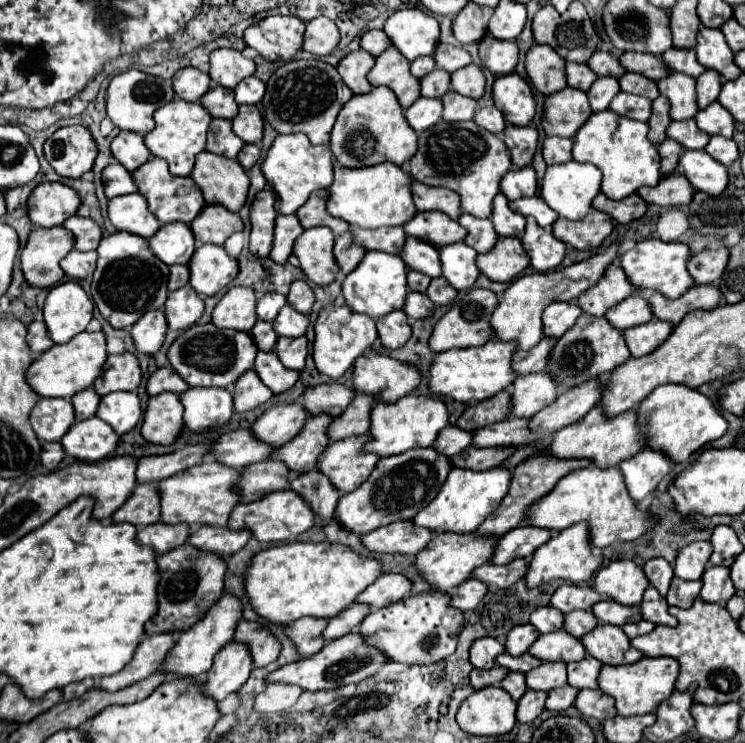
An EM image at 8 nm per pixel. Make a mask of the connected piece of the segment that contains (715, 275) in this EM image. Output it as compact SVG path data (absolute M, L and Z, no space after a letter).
M722 247L718 251L700 251L688 259L688 273L692 275L696 285L712 285L720 279L722 271L728 263L728 249Z

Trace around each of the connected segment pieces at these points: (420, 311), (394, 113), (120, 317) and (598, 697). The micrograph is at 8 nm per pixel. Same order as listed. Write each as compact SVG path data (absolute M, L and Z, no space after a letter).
M410 291L406 297L406 305L404 305L404 313L412 319L426 319L434 313L434 303L430 301L430 297L426 293L416 293Z
M374 87L366 95L354 95L338 113L336 125L330 137L330 149L342 167L372 167L382 161L396 165L406 163L418 149L416 131L408 127L404 111L388 87Z
M118 231L104 235L98 247L98 267L92 279L92 299L114 329L130 329L146 311L164 307L168 299L168 265L162 263L140 235Z
M600 689L580 691L574 705L584 717L594 717L594 719L600 719L600 721L616 715L614 699L610 695L604 695L604 691L600 691Z

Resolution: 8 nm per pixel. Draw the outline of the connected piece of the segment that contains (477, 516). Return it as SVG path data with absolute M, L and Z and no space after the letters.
M502 467L490 469L490 471L458 471L452 469L446 483L442 485L440 493L432 503L428 503L412 521L418 527L426 527L434 533L472 533L480 527L480 523L498 507L498 503L504 499L506 491L510 487L510 473Z

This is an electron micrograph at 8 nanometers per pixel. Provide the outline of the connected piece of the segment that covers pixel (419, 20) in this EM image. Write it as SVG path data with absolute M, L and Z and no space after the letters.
M418 7L396 11L388 17L384 31L392 39L392 45L408 61L422 55L432 55L440 37L438 21Z

